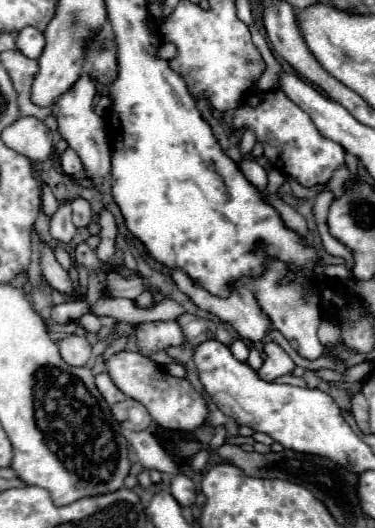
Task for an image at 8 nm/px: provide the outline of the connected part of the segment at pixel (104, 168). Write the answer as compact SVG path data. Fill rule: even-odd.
M83 75L67 93L63 93L55 103L55 117L57 117L57 131L67 141L71 149L81 157L87 177L89 179L103 179L111 171L111 149L109 139L105 131L103 119L93 111L93 97L95 97L95 85L91 83L89 75Z

